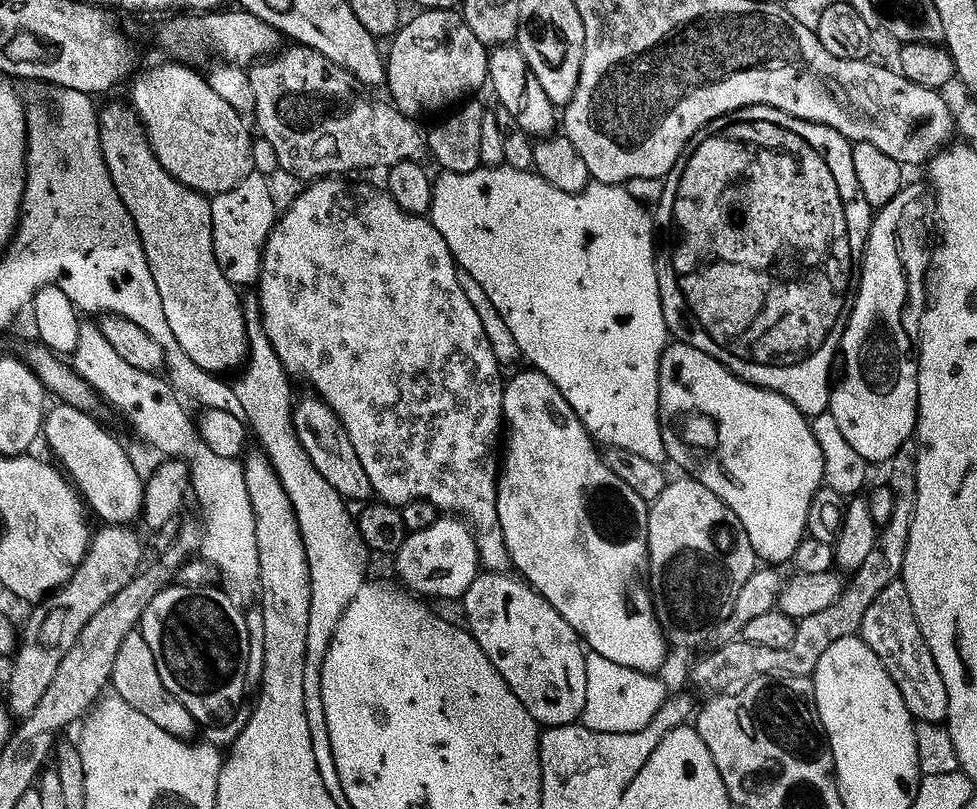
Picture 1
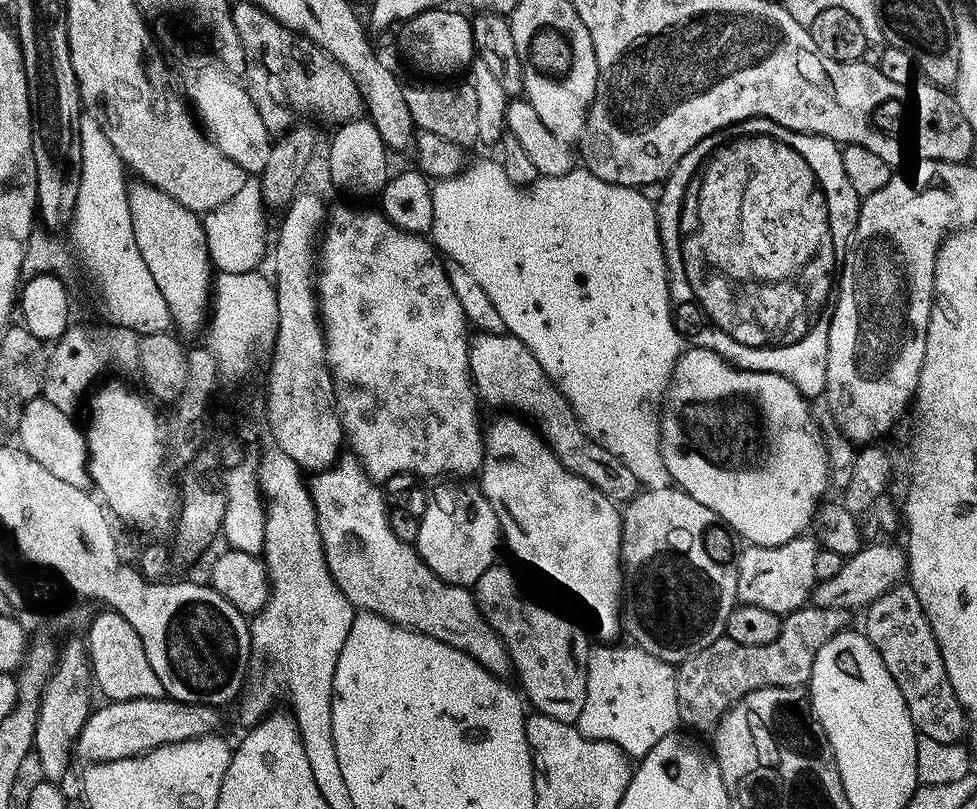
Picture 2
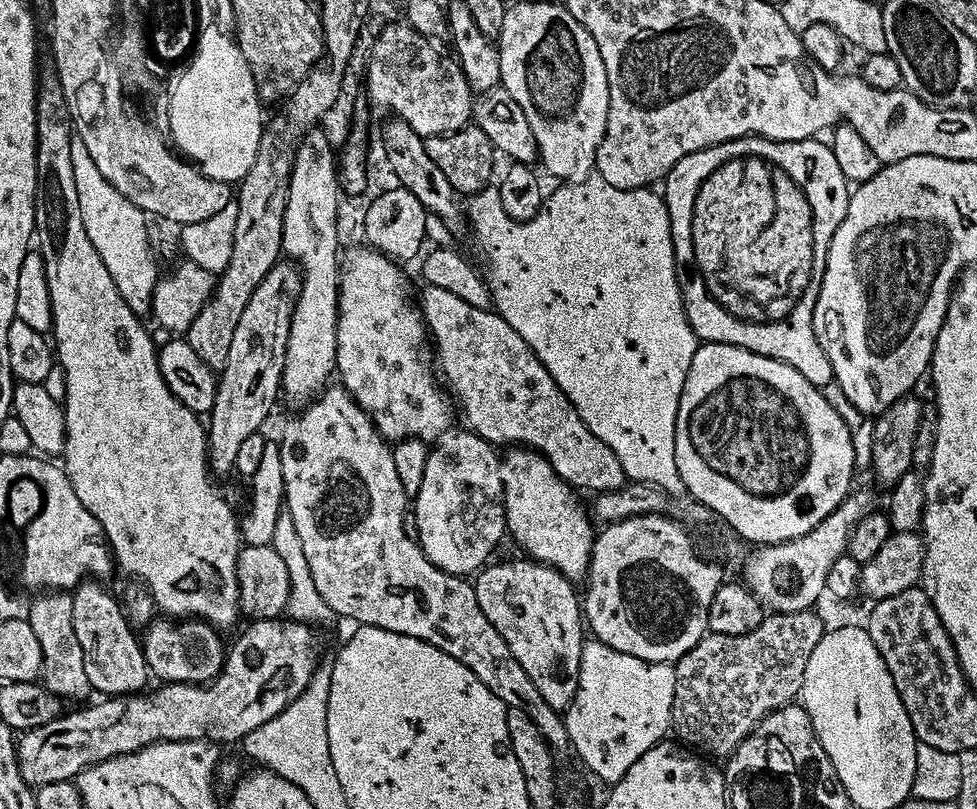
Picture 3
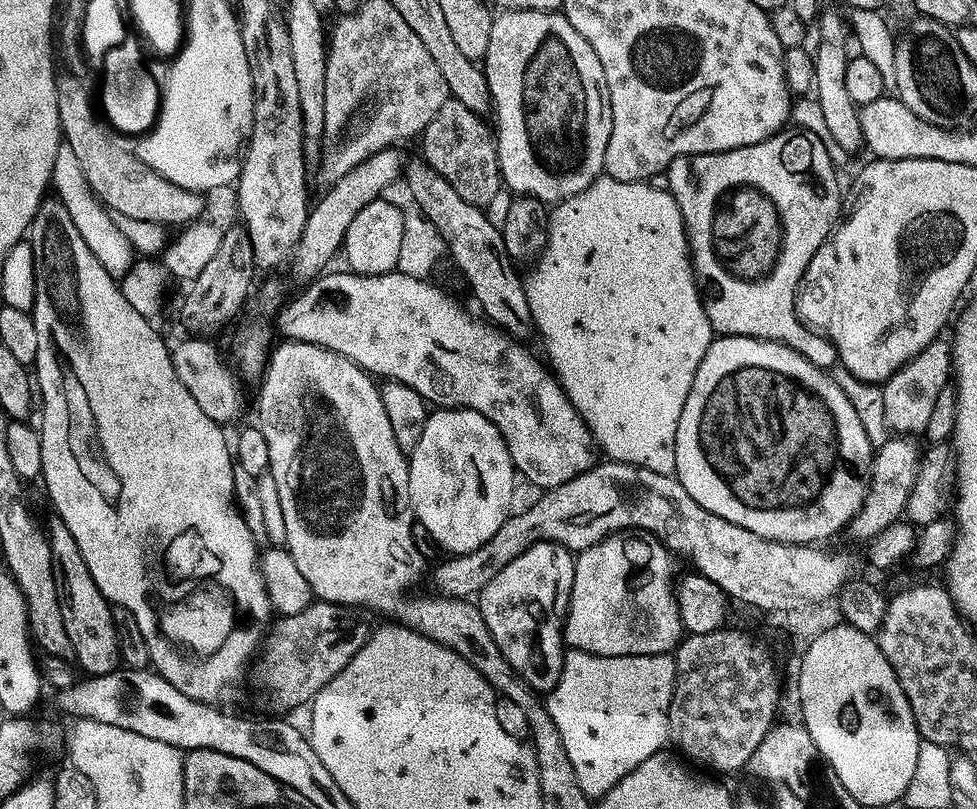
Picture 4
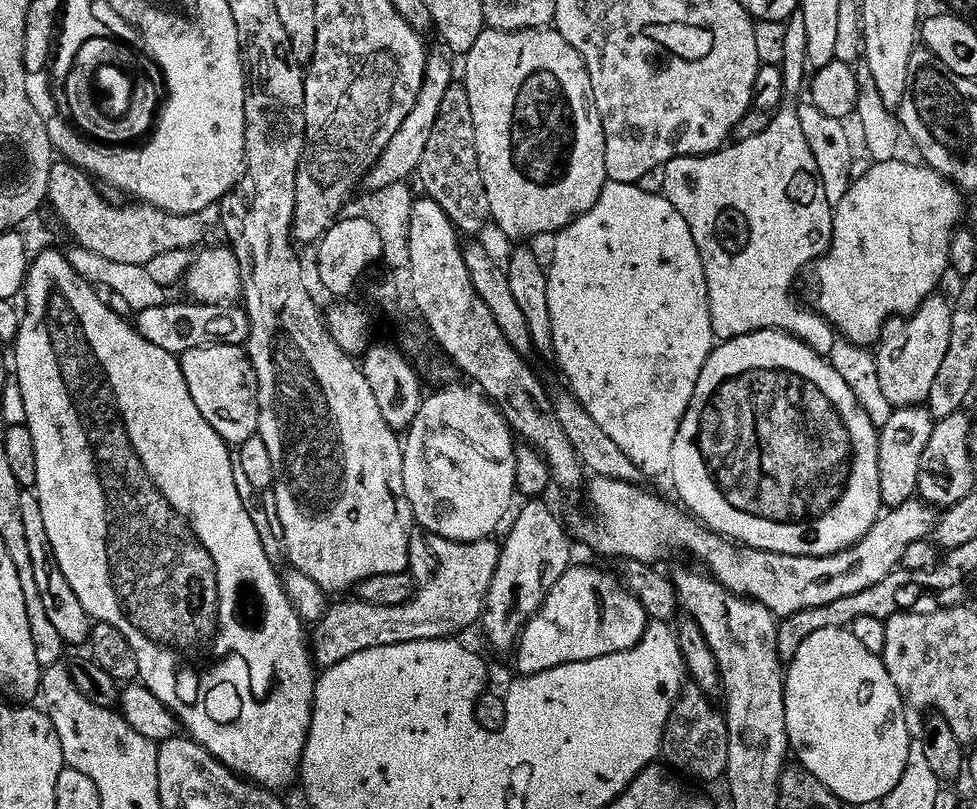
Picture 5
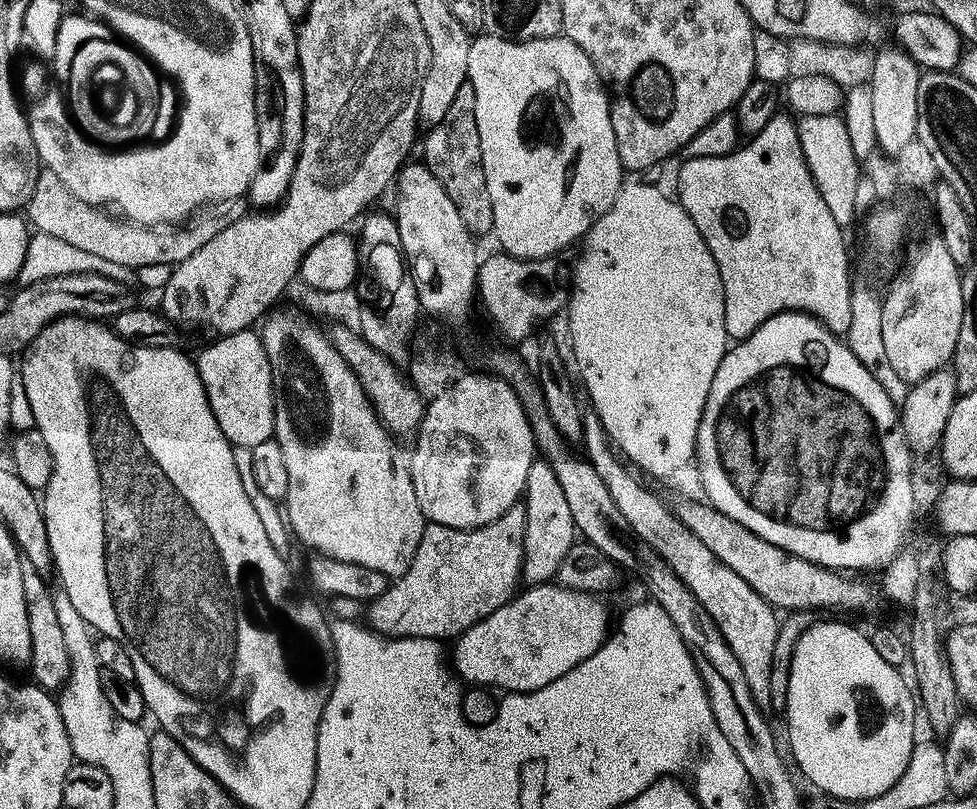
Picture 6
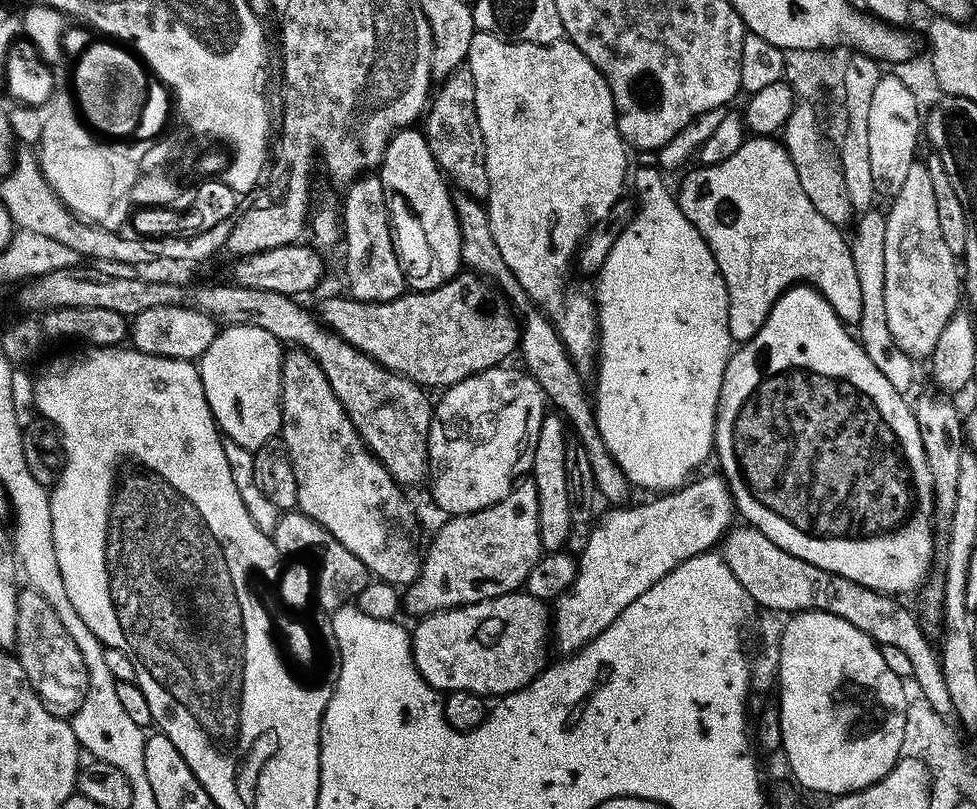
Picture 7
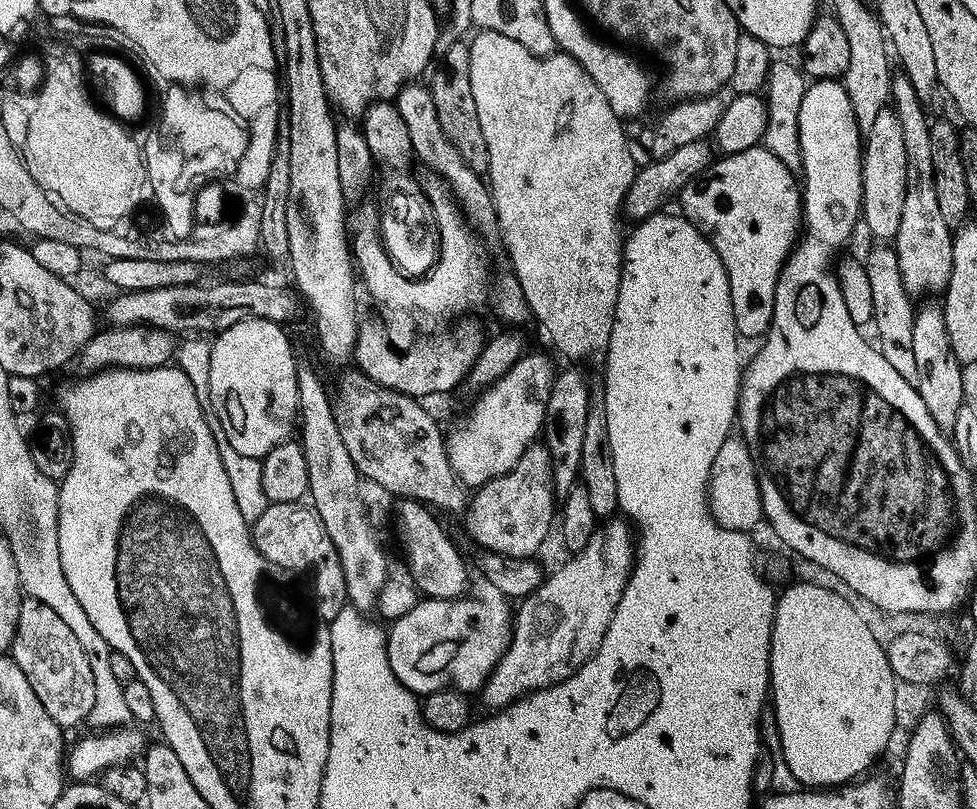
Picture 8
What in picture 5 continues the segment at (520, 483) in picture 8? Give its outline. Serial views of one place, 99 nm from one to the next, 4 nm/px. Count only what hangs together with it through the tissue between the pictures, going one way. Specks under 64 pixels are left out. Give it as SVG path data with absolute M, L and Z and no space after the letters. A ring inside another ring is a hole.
M429 535L428 552L436 559L436 569L429 580L420 580L416 594L405 604L398 606L378 606L359 598L344 600L341 604L333 603L324 618L315 625L316 633L311 633L310 648L314 653L317 665L331 666L350 658L350 654L358 654L362 650L370 650L374 646L390 646L398 642L414 642L415 640L442 640L455 637L456 632L468 628L484 615L484 600L488 597L496 567L500 562L502 548L495 539L486 540L451 540L445 536Z

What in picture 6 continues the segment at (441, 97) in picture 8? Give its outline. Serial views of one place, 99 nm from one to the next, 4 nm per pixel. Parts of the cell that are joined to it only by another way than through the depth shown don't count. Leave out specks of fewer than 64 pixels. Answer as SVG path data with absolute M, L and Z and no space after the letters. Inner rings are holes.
M464 83L458 86L458 94L446 110L446 118L438 126L427 129L424 140L423 163L442 182L442 190L450 194L450 202L458 210L462 222L474 234L491 233L494 222L494 206L490 206L490 190L486 190L486 174L482 170L482 146L478 142L478 118L474 114L474 86Z

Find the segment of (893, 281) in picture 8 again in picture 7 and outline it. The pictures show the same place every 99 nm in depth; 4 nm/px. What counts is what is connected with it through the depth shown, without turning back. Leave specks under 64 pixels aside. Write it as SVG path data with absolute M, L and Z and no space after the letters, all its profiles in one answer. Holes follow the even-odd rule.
M871 210L862 213L855 221L856 233L851 233L852 257L854 270L858 270L858 283L862 290L862 318L858 325L858 339L860 345L866 350L870 362L886 374L890 386L901 394L908 394L912 388L912 379L916 376L913 357L900 349L890 334L889 323L886 322L885 303L885 239L887 218L883 211Z

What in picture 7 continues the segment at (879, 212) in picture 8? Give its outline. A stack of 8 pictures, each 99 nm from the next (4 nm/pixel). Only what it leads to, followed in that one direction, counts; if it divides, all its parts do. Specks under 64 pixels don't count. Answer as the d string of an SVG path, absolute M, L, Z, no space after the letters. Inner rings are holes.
M881 75L871 95L872 145L870 146L871 173L874 186L881 197L892 198L902 188L912 163L918 160L916 147L922 144L922 112L916 105L916 96L904 80L896 76ZM920 124L920 128L919 128ZM885 140L888 144L880 144ZM908 140L908 144L906 143Z

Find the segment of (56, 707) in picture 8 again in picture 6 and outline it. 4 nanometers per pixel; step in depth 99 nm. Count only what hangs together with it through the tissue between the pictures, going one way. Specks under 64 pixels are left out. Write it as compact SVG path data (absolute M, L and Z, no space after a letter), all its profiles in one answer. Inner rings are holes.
M21 555L20 565L22 566L22 590L26 594L26 610L30 622L30 642L32 643L32 668L31 679L45 690L63 689L72 674L72 663L66 646L66 634L62 634L62 622L60 621L61 609L56 609L56 600L48 589L49 581L34 566L29 556Z

